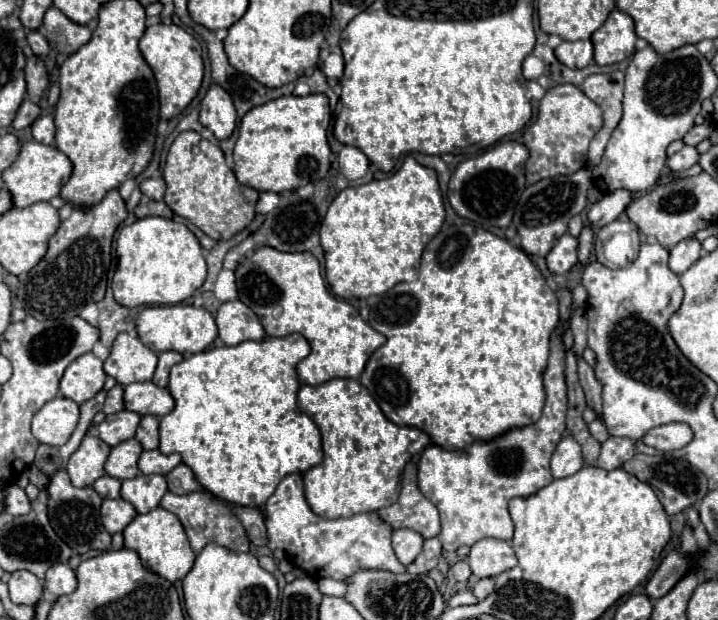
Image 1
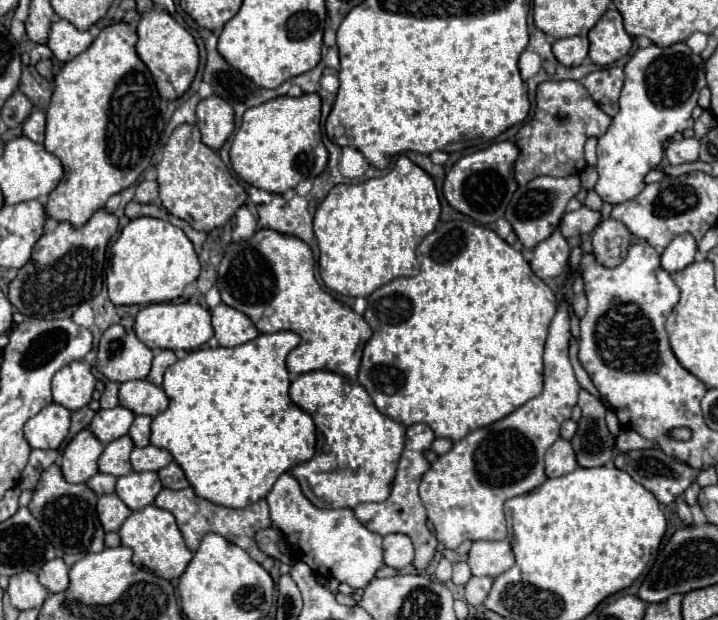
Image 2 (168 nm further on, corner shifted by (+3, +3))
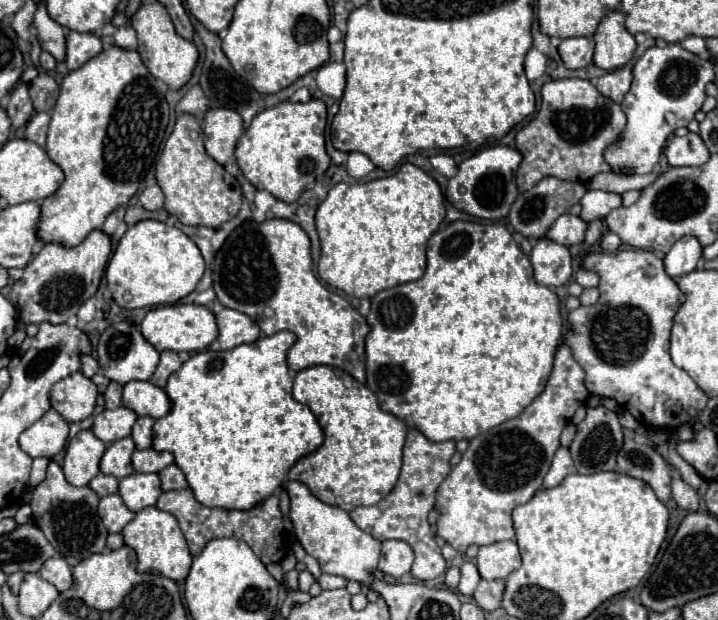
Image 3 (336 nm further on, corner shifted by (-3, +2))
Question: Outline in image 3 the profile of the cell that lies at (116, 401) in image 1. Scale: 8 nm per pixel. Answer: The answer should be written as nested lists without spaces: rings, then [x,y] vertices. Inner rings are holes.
[[[110,382],[108,390],[104,394],[104,400],[106,400],[106,408],[122,406],[122,386],[118,382]]]

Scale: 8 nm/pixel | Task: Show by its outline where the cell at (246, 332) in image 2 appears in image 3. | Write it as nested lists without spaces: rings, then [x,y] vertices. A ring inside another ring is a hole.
[[[224,308],[218,316],[216,316],[216,324],[218,324],[218,342],[222,346],[222,350],[230,350],[236,348],[240,344],[254,344],[260,338],[260,328],[254,320],[250,320],[250,316],[232,310],[232,308]]]

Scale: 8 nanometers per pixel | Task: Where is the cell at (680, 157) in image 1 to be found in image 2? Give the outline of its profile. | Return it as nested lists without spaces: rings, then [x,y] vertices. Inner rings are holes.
[[[682,139],[682,141],[672,141],[666,147],[666,159],[670,165],[680,165],[680,163],[692,163],[698,161],[698,139]]]

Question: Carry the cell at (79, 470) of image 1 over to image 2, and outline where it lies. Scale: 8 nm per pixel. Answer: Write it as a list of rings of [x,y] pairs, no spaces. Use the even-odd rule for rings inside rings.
[[[90,429],[78,431],[72,441],[64,447],[64,479],[68,483],[86,483],[92,475],[98,473],[98,457],[104,451],[104,445],[92,435]]]

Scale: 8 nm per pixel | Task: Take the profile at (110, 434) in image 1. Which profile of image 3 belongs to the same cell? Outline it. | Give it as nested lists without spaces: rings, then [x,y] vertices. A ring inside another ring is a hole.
[[[116,408],[116,410],[104,410],[94,418],[92,432],[102,440],[102,442],[116,442],[126,436],[130,436],[132,426],[136,422],[136,414],[130,408]]]

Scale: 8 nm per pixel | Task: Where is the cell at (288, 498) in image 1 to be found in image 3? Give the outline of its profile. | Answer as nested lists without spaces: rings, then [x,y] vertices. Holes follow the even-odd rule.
[[[284,482],[284,488],[290,496],[290,514],[294,526],[294,536],[302,544],[302,548],[314,556],[320,562],[322,572],[336,574],[346,580],[354,580],[358,584],[370,584],[374,582],[374,572],[378,570],[380,560],[380,546],[382,542],[376,540],[372,534],[360,530],[350,514],[338,506],[328,506],[320,502],[306,484],[302,482]]]

